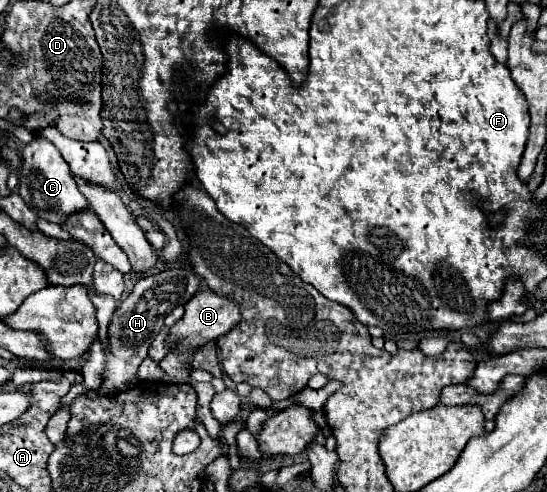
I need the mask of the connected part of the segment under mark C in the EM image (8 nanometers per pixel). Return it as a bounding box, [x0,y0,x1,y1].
[19,136,87,224]

